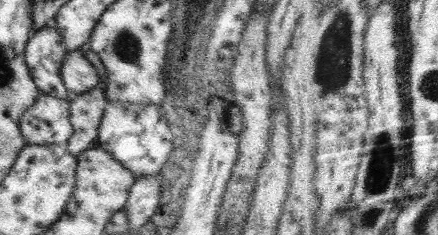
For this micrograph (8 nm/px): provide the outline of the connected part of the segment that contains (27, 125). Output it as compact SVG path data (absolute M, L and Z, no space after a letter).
M41 93L22 114L19 127L28 144L66 144L72 136L70 97L56 98Z

